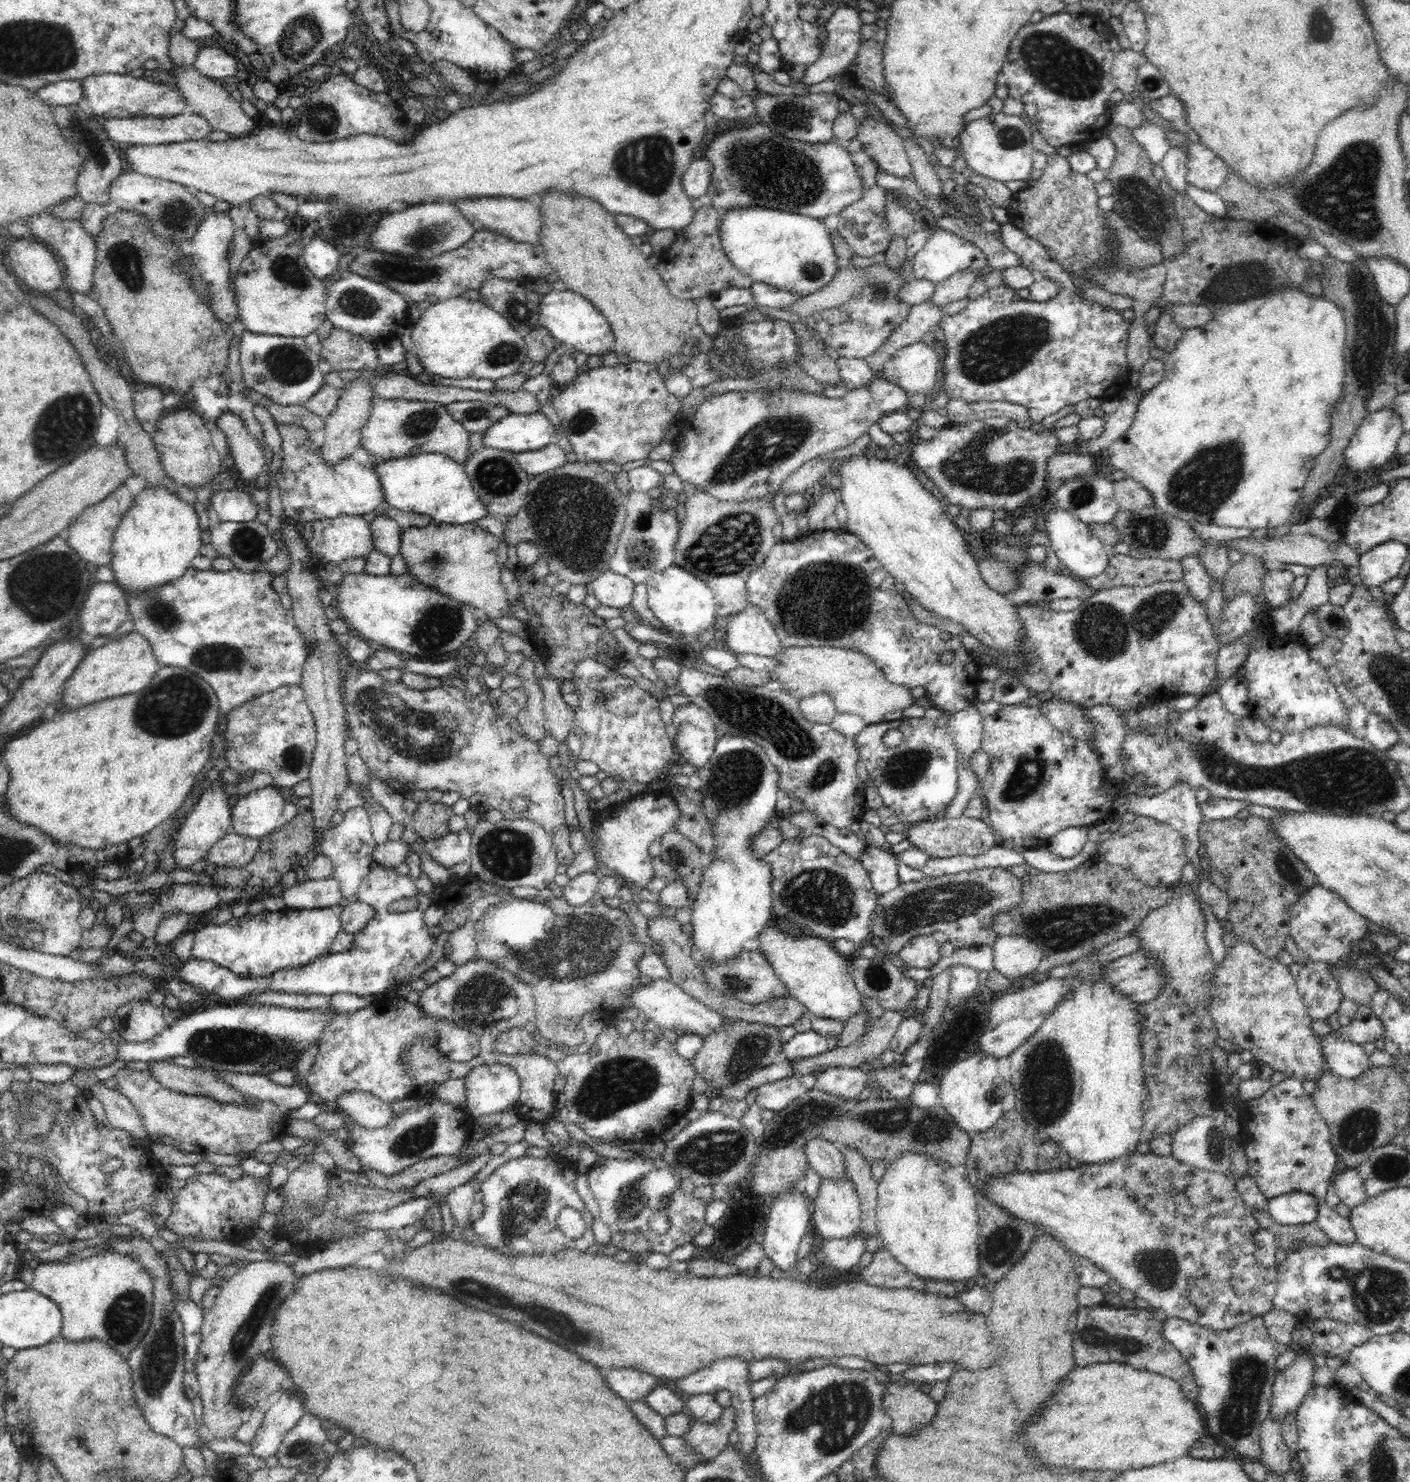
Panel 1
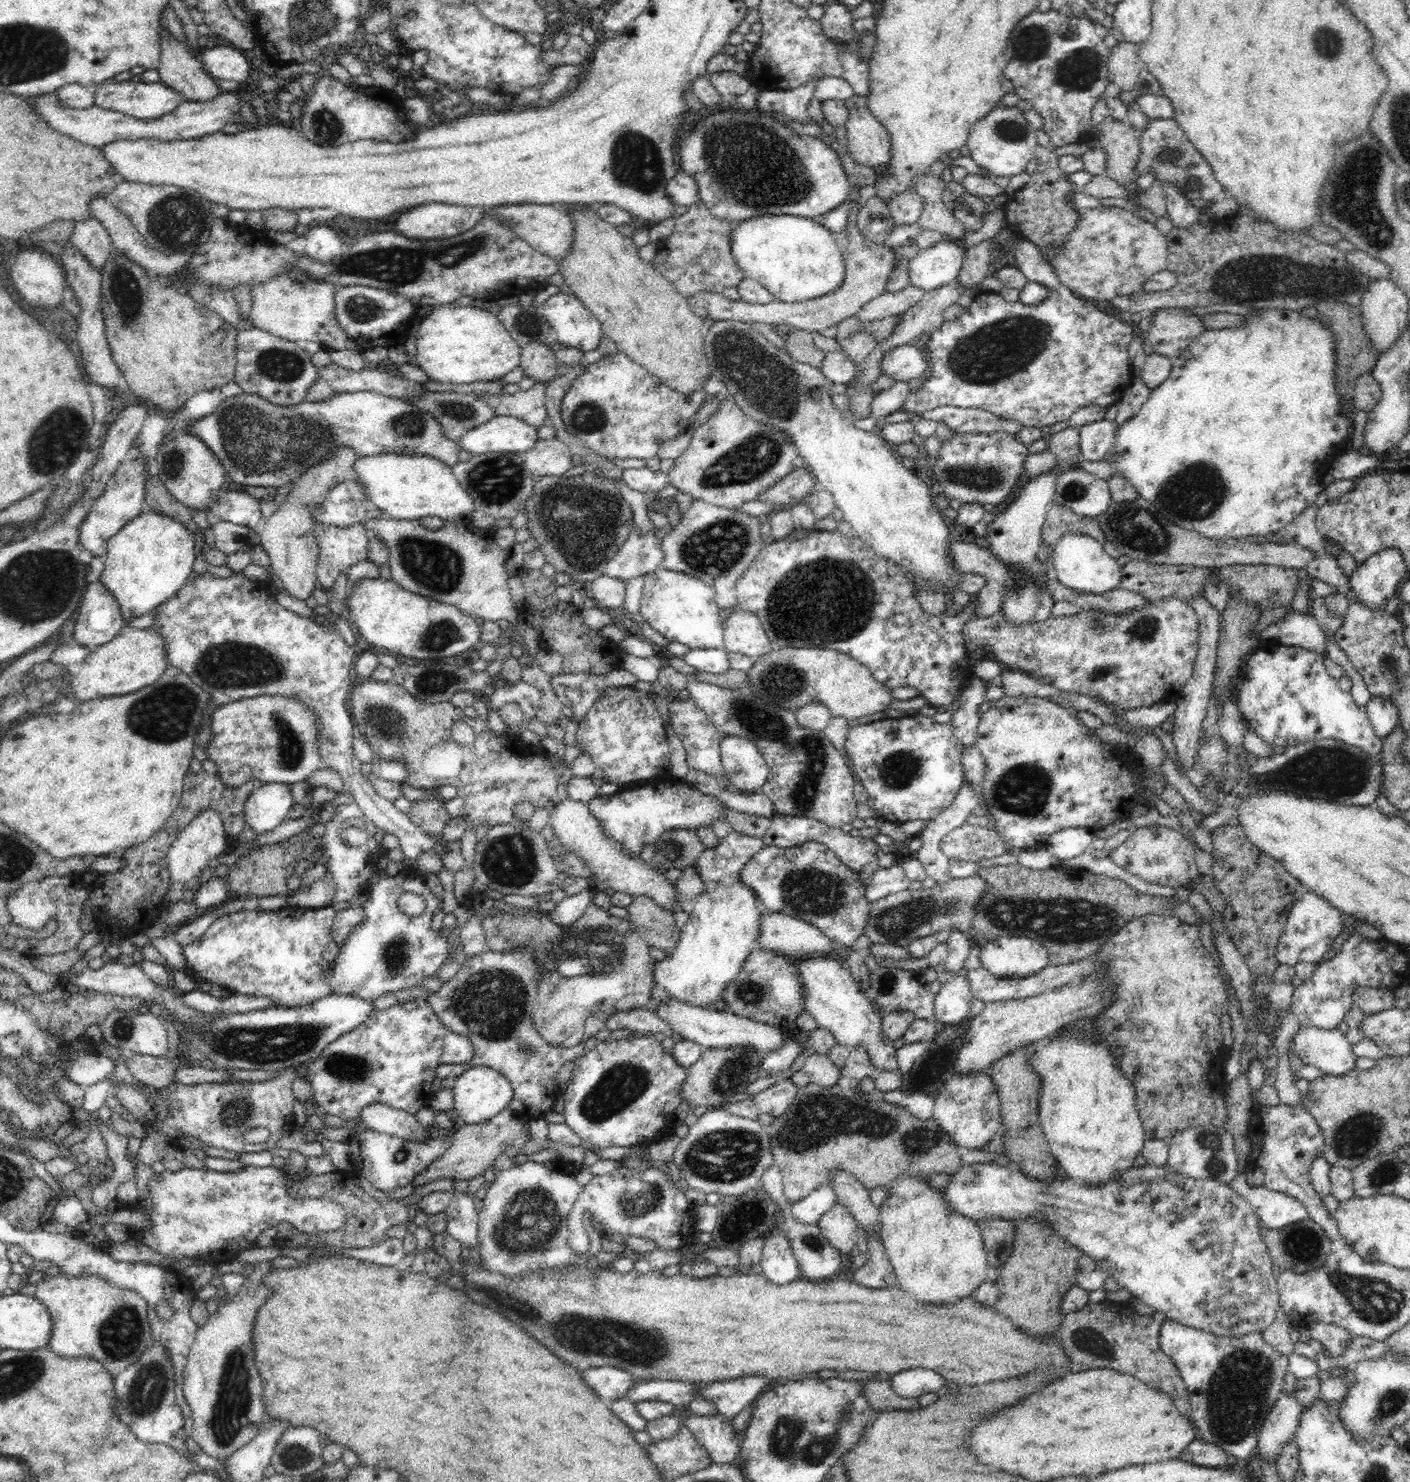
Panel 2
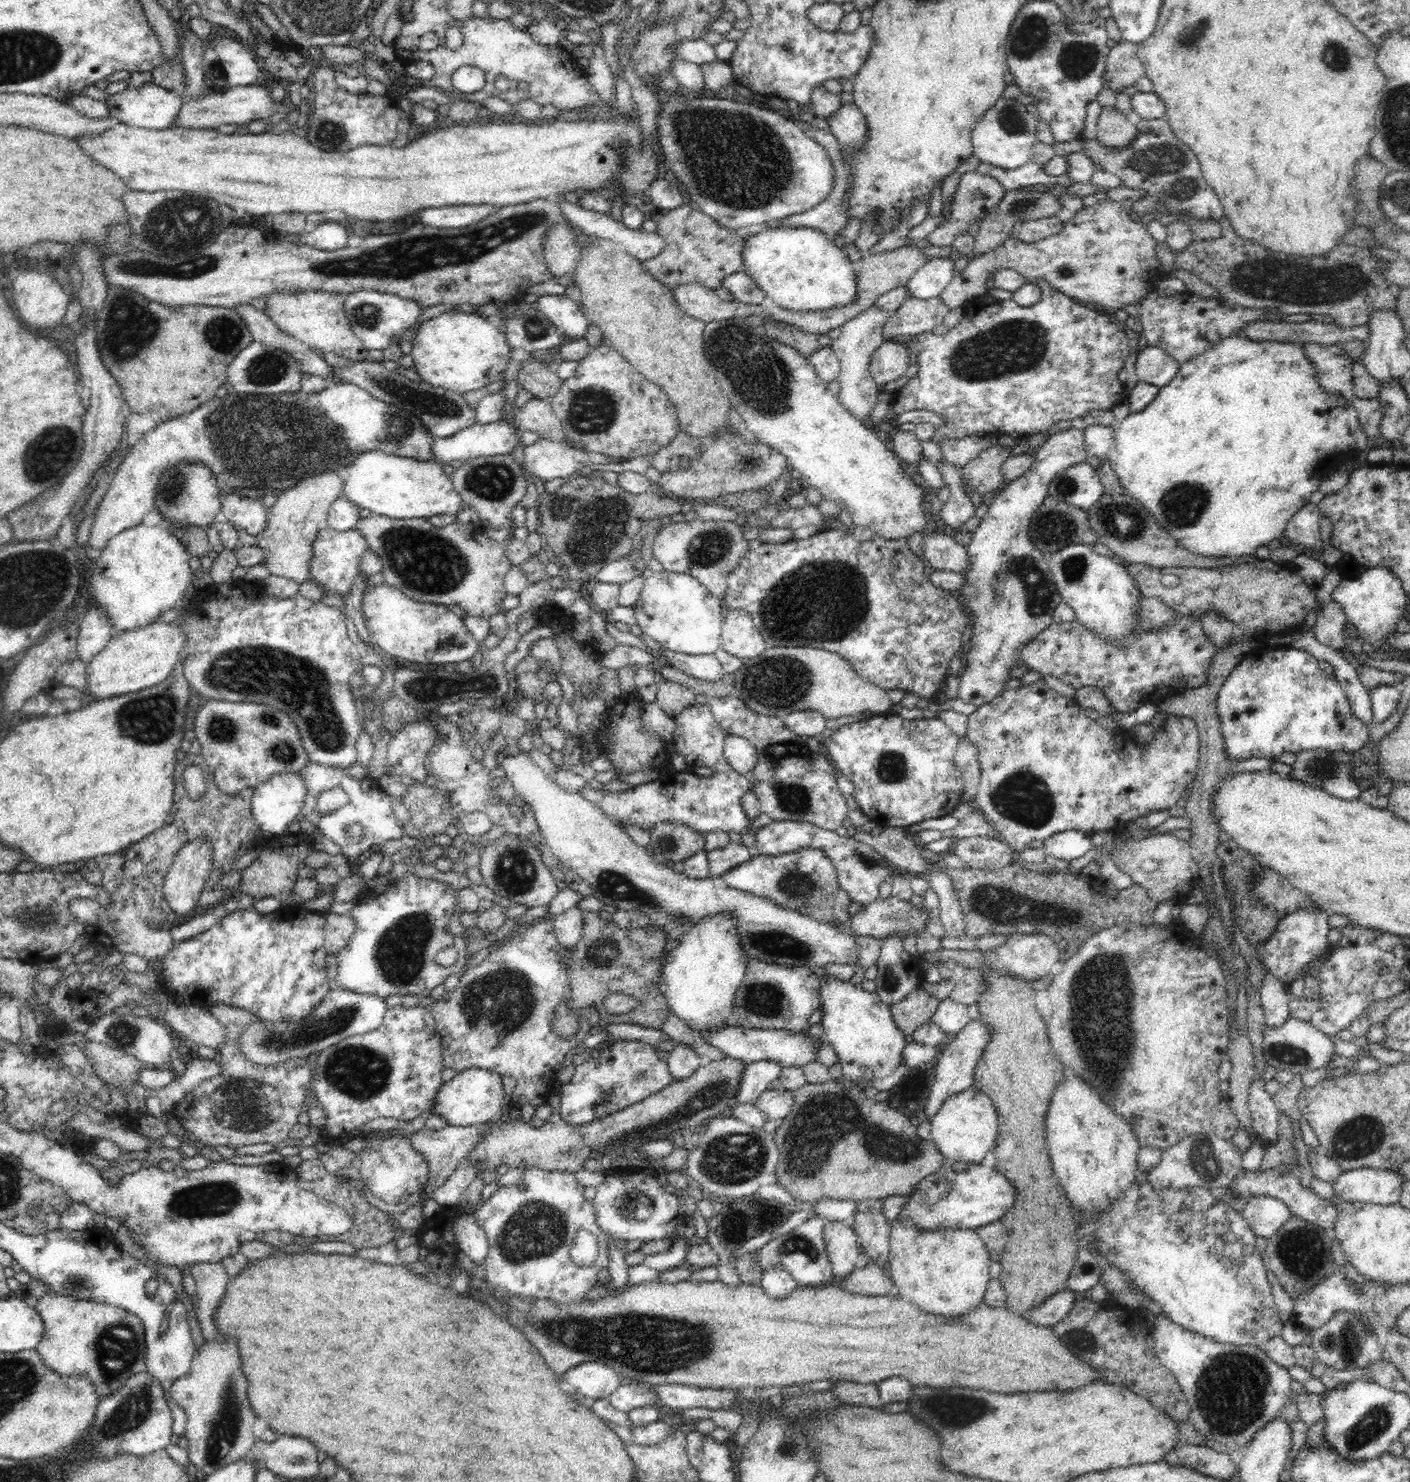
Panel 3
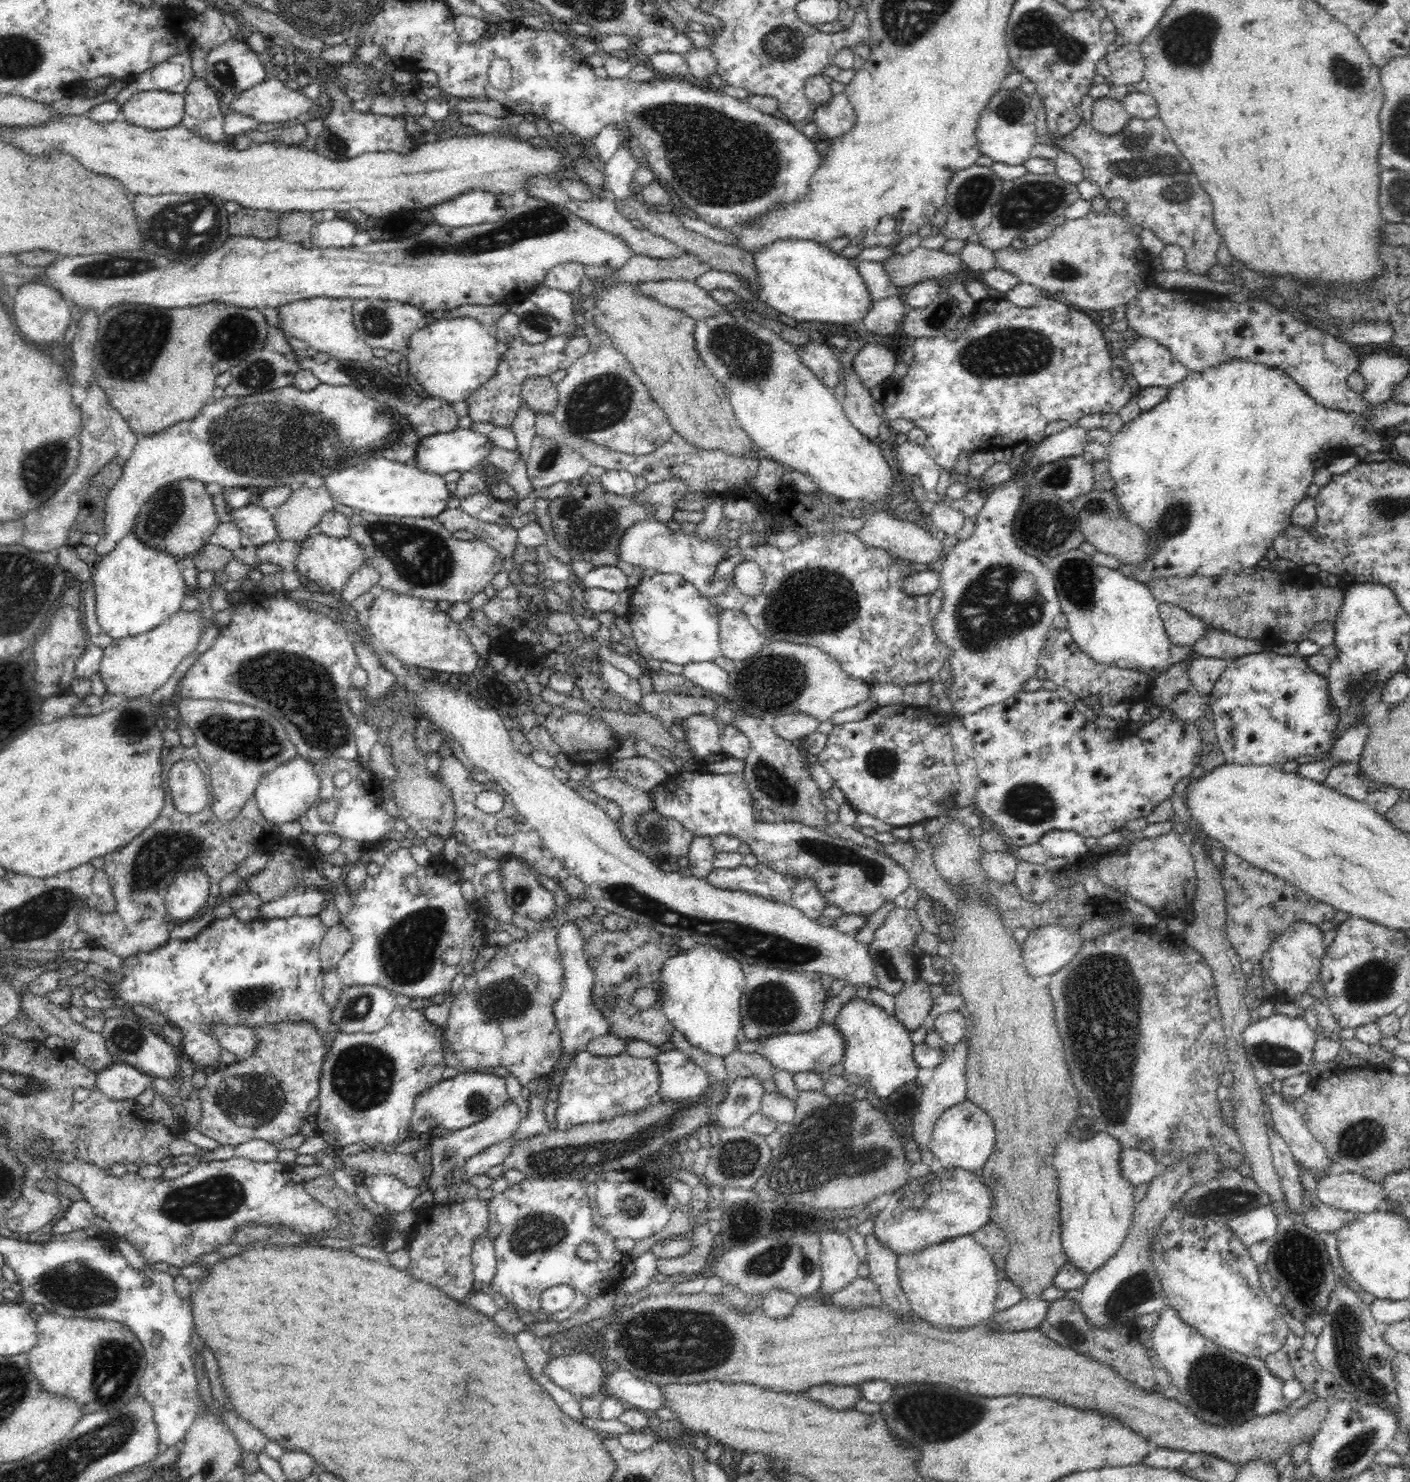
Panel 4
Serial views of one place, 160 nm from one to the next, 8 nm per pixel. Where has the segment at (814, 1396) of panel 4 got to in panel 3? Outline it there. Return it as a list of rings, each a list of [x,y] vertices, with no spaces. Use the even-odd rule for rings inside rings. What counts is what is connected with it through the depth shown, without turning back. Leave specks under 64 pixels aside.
[[[836,1381],[831,1391],[844,1405],[869,1406],[876,1409],[882,1409],[887,1405],[880,1400],[876,1383]]]

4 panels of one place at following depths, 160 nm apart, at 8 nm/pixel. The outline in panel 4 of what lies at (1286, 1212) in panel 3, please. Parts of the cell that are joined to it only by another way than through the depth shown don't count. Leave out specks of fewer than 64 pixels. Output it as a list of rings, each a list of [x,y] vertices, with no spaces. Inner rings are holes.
[[[1266,1204],[1252,1208],[1233,1219],[1227,1219],[1226,1223],[1227,1228],[1240,1237],[1240,1243],[1244,1243],[1244,1247],[1249,1248],[1262,1240],[1275,1237],[1278,1218],[1273,1208]]]

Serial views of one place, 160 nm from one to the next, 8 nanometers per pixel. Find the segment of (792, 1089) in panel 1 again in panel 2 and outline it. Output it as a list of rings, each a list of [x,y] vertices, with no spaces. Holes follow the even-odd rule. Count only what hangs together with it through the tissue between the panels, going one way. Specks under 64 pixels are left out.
[[[789,1079],[780,1080],[768,1089],[764,1089],[753,1096],[754,1104],[759,1114],[770,1114],[778,1117],[788,1110],[797,1095],[799,1086]]]

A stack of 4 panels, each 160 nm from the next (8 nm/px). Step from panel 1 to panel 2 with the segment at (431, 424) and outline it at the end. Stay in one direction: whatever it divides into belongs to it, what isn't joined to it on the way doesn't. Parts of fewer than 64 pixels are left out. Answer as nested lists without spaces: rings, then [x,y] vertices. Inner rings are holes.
[[[372,391],[335,393],[322,402],[302,401],[294,406],[280,406],[261,396],[242,393],[225,397],[212,414],[194,420],[187,432],[195,434],[220,459],[230,480],[245,486],[284,486],[294,474],[306,472],[310,466],[326,460],[338,447],[351,446],[362,457],[382,453],[420,455],[436,458],[446,466],[454,466],[461,451],[457,440],[444,437],[440,423],[432,415],[420,411],[408,400],[392,398]]]

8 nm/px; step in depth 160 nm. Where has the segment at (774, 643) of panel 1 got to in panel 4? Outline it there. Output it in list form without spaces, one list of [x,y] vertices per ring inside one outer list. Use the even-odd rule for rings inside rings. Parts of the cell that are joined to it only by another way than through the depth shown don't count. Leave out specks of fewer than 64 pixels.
[[[720,610],[719,641],[721,655],[734,661],[758,654],[766,642],[765,636],[740,610]]]

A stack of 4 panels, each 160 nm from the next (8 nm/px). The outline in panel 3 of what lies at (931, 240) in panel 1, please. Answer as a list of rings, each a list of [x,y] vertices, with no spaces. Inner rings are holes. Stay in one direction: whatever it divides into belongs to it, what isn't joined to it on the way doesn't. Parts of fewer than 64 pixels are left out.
[[[933,257],[924,266],[920,266],[907,283],[909,298],[926,301],[940,297],[956,274],[953,258]]]

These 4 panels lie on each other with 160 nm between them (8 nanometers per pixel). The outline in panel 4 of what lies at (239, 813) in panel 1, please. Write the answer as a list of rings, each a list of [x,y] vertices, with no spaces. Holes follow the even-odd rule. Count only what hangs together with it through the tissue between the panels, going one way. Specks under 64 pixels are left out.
[[[298,756],[262,777],[253,798],[268,826],[278,829],[282,824],[298,822],[312,806],[316,806],[320,790],[321,780],[315,772],[315,764]]]

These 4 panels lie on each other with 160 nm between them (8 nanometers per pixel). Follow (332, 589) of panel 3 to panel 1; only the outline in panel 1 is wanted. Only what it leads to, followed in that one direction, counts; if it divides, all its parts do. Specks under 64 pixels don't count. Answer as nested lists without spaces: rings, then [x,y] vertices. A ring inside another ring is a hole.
[[[340,516],[328,521],[301,522],[298,526],[310,549],[311,571],[319,580],[324,572],[332,572],[334,566],[338,567],[349,558],[365,557],[374,550],[370,523],[362,516]]]

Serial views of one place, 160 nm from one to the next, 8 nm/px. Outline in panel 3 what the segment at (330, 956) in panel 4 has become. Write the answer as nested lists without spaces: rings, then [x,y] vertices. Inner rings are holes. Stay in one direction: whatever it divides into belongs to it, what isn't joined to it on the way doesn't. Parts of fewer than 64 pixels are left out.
[[[328,913],[326,916],[326,925],[324,927],[325,941],[324,950],[326,954],[337,955],[356,930],[356,919],[352,914],[339,916],[338,914]]]

